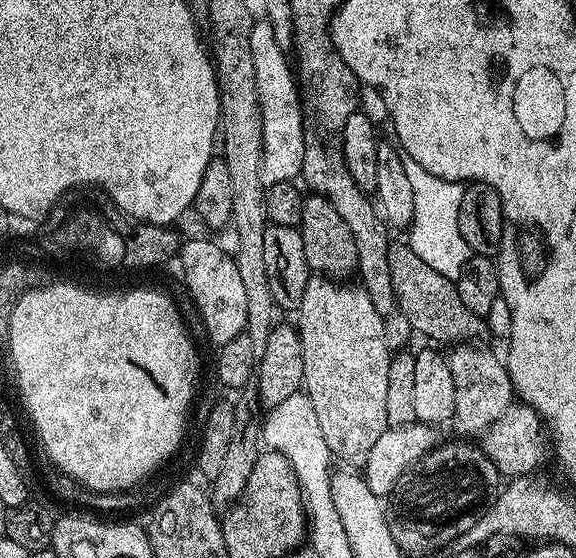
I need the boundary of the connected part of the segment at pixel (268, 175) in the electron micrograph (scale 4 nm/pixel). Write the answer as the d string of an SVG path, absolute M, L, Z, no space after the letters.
M255 20L250 42L252 67L256 67L256 95L260 99L260 115L264 127L260 179L268 187L285 181L293 182L301 174L304 155L308 148L306 125L302 122L304 101L300 96L296 73L287 50L282 49L280 43L276 43L276 35L269 21Z

